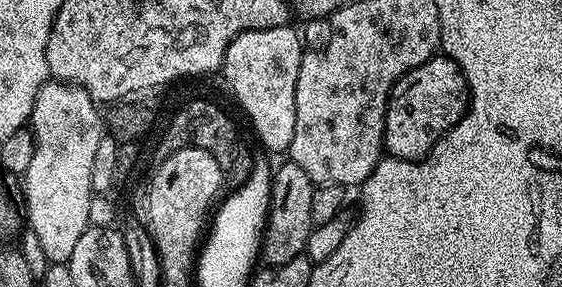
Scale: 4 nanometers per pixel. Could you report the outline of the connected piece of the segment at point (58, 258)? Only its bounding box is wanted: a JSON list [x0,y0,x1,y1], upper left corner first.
[21,82,105,264]

